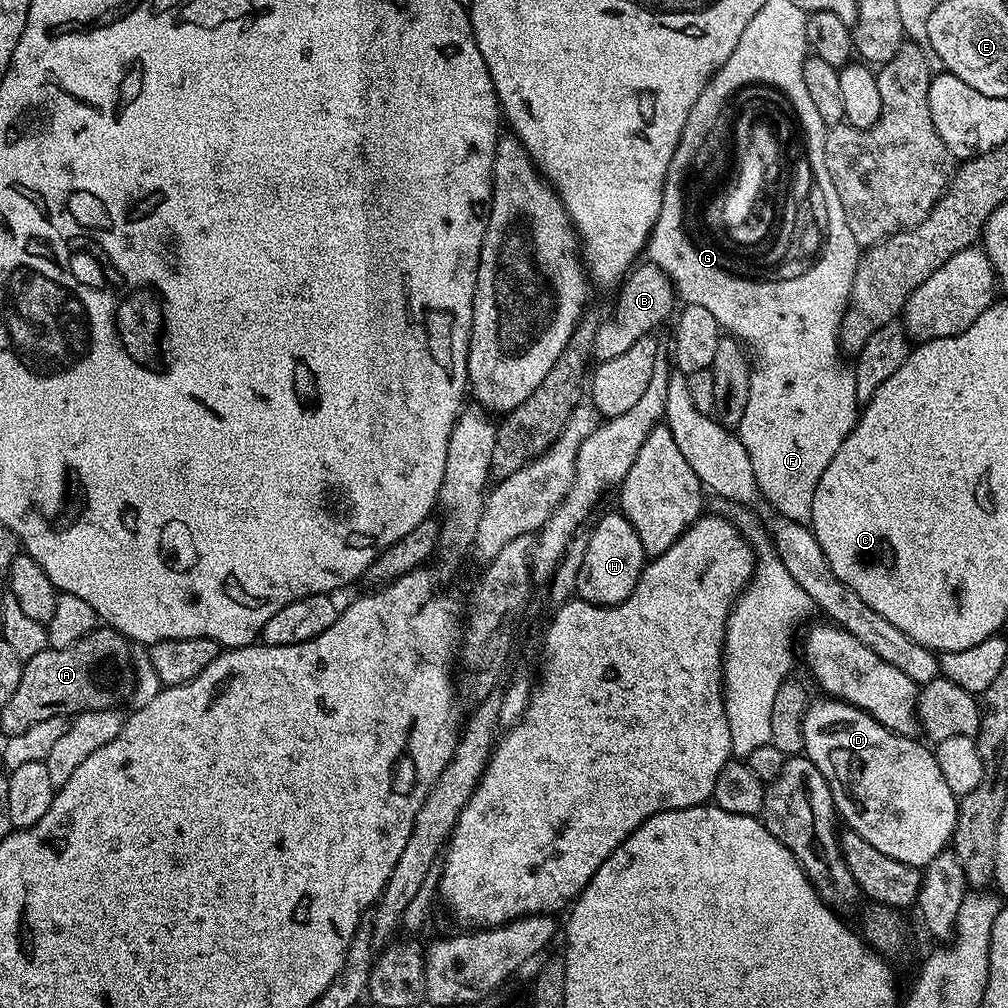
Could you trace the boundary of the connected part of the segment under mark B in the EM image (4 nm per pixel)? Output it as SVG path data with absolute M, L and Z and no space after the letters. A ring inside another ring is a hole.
M651 262L633 267L632 271L624 277L616 294L616 309L613 312L611 310L610 318L604 320L597 337L594 338L593 357L597 361L618 358L618 354L630 350L630 346L634 346L638 338L655 333L657 331L655 328L668 315L669 317L673 315L678 304L676 287L672 284L672 279L658 265ZM672 307L674 307L673 312Z

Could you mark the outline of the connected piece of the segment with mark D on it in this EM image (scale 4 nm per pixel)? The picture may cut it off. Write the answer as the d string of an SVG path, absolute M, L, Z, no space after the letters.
M835 698L820 699L824 700L813 699L806 710L804 746L808 760L814 762L814 766L818 766L818 770L822 770L822 778L826 778L826 782L830 786L839 819L843 823L845 820L848 823L845 825L851 831L858 833L862 838L866 838L866 842L870 842L870 846L875 846L876 849L882 850L882 854L907 864L927 866L938 853L945 851L949 847L952 835L956 829L956 810L958 807L958 798L952 793L950 786L946 786L946 777L942 774L941 767L938 766L935 751L927 743L924 743L925 745L919 744L919 739L910 736L900 736L896 732L891 732L889 728L882 726L882 722L878 722L870 714L866 714L862 709L855 708L854 705L848 704L844 700L837 700Z

